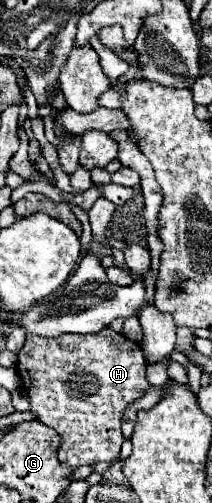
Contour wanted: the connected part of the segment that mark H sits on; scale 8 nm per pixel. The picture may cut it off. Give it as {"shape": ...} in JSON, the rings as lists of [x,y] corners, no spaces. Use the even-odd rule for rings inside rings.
{"shape":[[[113,331],[95,335],[61,335],[57,339],[27,335],[27,341],[19,351],[17,363],[23,389],[31,399],[31,409],[39,415],[39,421],[43,421],[47,427],[55,429],[63,437],[63,443],[59,447],[59,461],[71,467],[95,465],[99,461],[115,461],[119,457],[123,445],[123,411],[129,403],[133,403],[149,389],[145,369],[147,363],[139,345],[125,335]]]}

